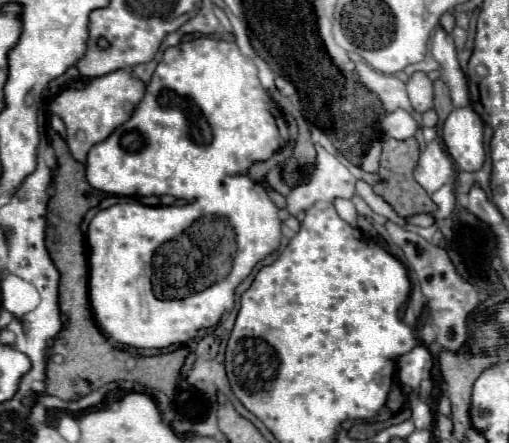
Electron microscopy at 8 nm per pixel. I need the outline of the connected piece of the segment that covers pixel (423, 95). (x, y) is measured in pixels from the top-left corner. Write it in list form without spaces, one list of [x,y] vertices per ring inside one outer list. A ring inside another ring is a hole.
[[[415,72],[407,82],[407,94],[417,112],[425,112],[433,106],[433,82],[425,72]]]

